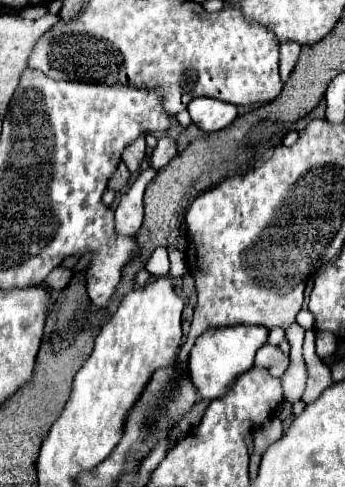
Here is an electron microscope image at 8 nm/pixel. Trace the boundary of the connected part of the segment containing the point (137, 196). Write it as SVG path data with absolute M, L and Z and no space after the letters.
M155 168L143 170L133 180L129 190L121 196L121 202L115 208L115 232L119 236L135 236L137 230L141 228L141 218L143 218L141 194L145 192L145 186L155 178L155 174L157 174Z

